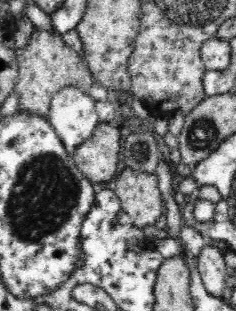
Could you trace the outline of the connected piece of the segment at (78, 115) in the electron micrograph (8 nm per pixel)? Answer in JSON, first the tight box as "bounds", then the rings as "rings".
{"bounds":[48,85,100,154],"rings":[[[64,85],[53,95],[48,120],[53,125],[69,154],[89,138],[100,123],[96,101],[87,89]]]}

